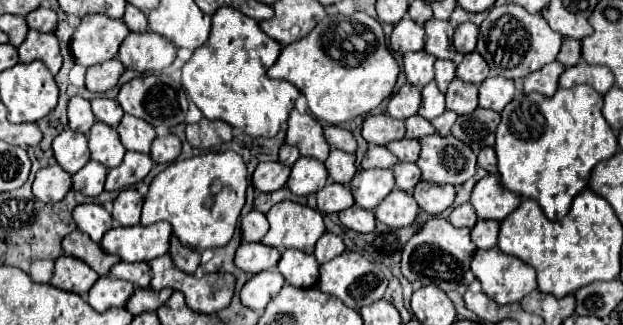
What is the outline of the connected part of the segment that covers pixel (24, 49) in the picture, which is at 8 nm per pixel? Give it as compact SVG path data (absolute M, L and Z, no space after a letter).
M30 29L24 43L18 47L20 61L30 63L34 59L40 59L46 63L46 67L56 75L62 67L62 55L58 47L58 39L54 33L40 33Z

